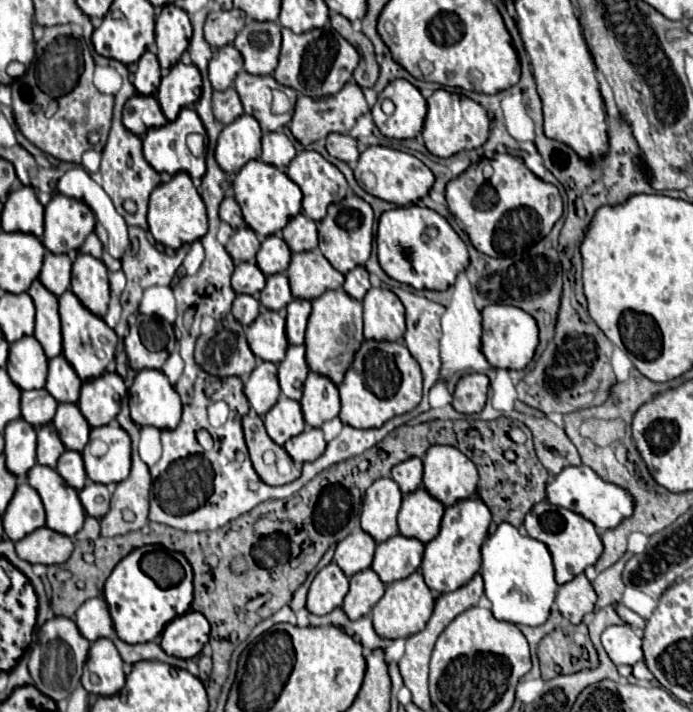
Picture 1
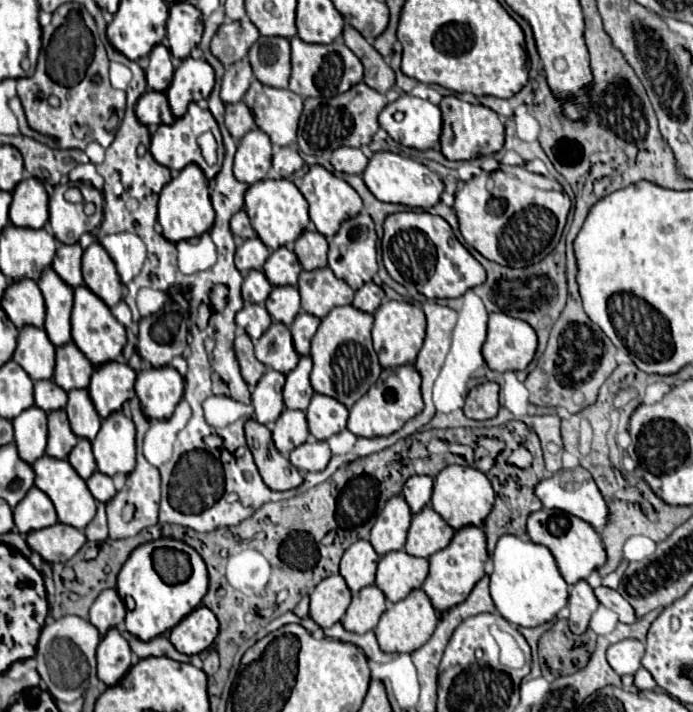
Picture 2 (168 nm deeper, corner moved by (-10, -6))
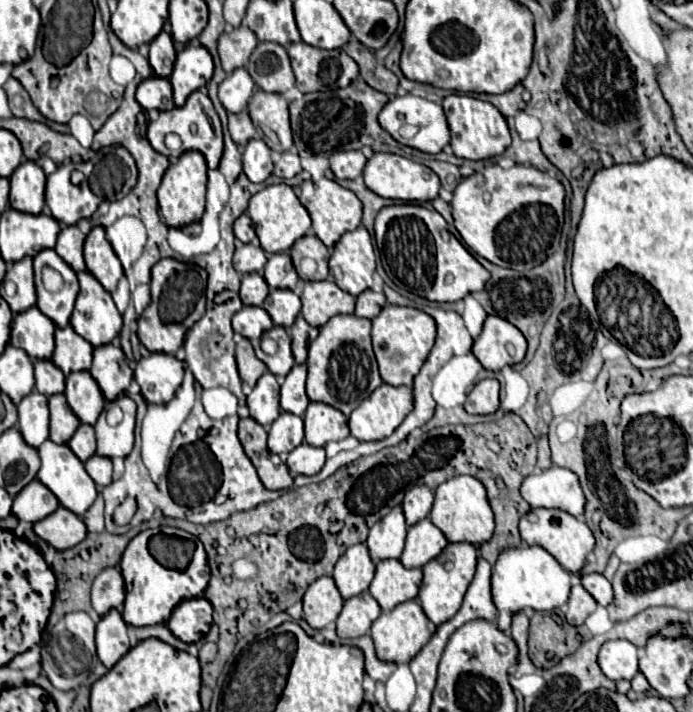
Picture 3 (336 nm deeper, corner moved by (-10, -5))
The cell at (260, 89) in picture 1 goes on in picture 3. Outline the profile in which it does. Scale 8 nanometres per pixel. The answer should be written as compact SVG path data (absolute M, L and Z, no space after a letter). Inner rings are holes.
M255 90L249 100L249 116L257 128L257 136L271 150L291 150L293 136L289 126L289 102L281 94Z

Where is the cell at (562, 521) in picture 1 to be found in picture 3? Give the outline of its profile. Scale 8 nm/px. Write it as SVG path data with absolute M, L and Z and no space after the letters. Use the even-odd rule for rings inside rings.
M533 508L525 516L521 516L519 532L521 532L521 538L523 538L525 544L529 544L529 546L533 546L533 544L543 546L571 574L579 574L581 572L581 568L587 562L589 552L595 546L595 538L591 534L589 526L583 520L571 516L571 514L563 512L563 510Z

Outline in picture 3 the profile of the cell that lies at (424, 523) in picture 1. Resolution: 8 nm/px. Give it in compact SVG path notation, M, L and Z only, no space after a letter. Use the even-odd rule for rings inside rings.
M423 518L415 526L407 528L407 544L399 560L405 568L421 568L447 544L445 534L429 518Z

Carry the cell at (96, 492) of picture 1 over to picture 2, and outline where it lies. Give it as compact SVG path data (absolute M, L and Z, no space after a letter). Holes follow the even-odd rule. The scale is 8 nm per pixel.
M95 471L89 479L87 479L87 485L89 485L89 491L91 495L101 501L101 503L107 503L113 495L115 495L115 487L113 487L113 481L109 475L103 475L99 471Z

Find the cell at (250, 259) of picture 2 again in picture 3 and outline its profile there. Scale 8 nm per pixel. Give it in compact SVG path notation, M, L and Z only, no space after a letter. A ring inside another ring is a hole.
M249 242L249 244L241 244L235 250L235 258L233 258L233 266L239 274L249 274L249 272L263 272L263 266L267 262L267 256L263 252L263 248L257 242Z

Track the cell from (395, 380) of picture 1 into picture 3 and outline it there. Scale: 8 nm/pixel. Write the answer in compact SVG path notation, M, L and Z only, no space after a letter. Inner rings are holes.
M381 384L369 398L365 398L349 416L351 434L357 440L383 440L413 410L413 390L409 386Z

